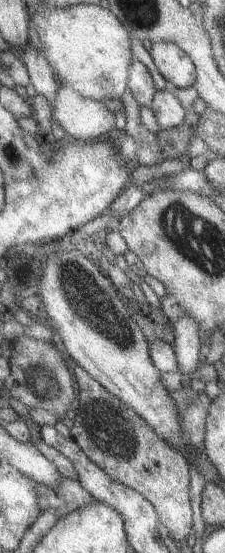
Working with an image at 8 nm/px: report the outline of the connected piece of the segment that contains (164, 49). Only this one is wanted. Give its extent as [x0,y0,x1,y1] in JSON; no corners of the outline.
[149,43,194,89]

